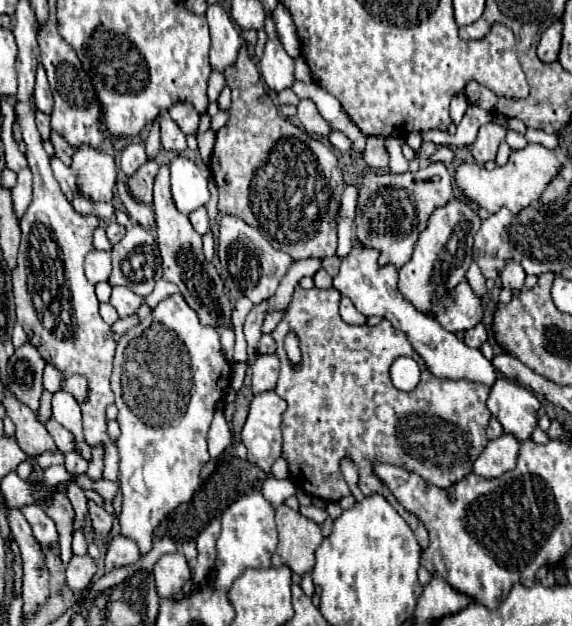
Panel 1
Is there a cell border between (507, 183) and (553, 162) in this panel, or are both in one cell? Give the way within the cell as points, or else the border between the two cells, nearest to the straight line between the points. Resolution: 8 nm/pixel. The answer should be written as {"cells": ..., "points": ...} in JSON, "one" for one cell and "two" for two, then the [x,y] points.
{"cells":"one","points":[[530,167]]}

